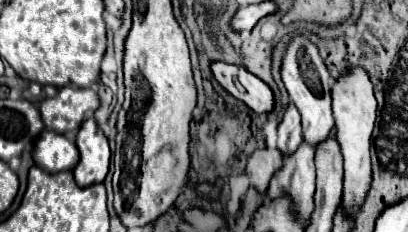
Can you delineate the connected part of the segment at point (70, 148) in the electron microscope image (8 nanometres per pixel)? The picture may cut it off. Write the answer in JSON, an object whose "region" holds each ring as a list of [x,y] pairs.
{"region":[[[44,131],[34,145],[34,161],[48,173],[72,171],[80,161],[80,151],[76,147],[76,141],[68,139],[66,135]]]}

